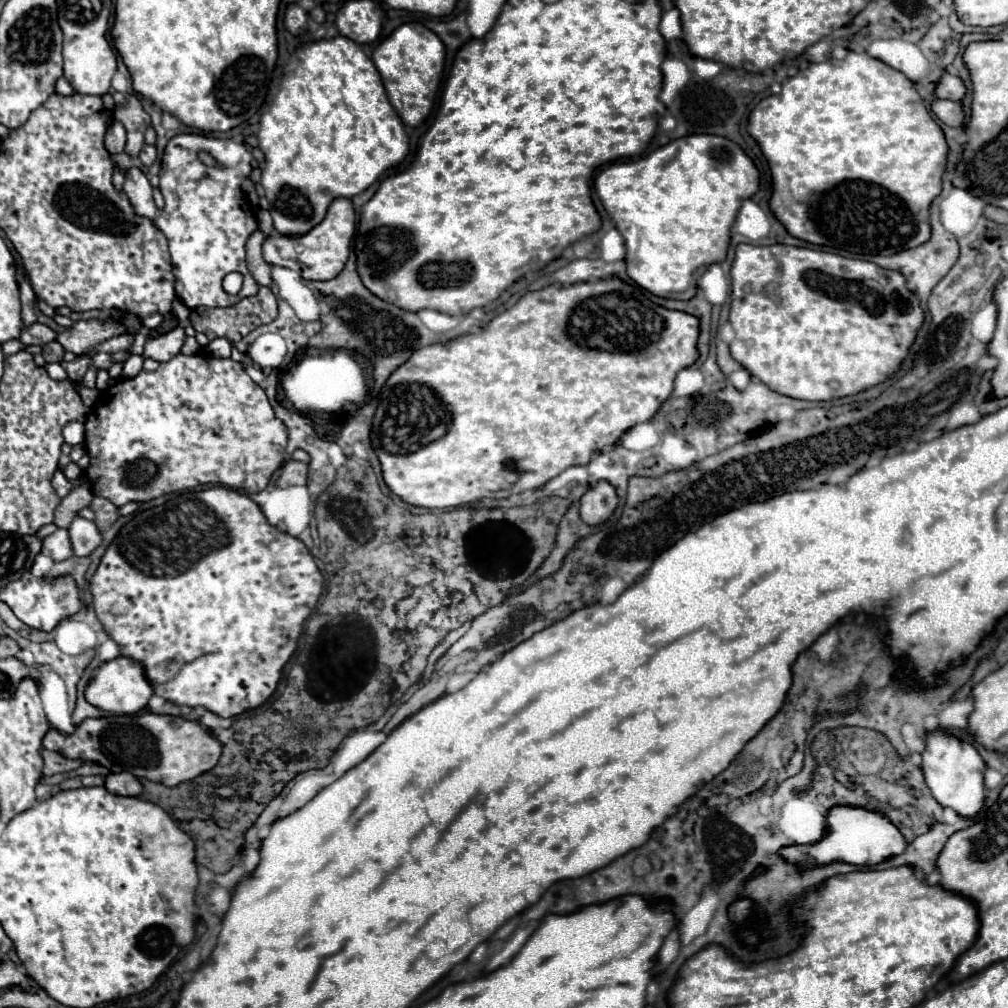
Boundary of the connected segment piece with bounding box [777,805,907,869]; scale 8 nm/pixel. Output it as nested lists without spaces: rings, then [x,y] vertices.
[[[833,805],[827,811],[825,835],[817,843],[787,845],[787,847],[781,847],[777,855],[785,863],[797,865],[799,869],[813,869],[835,861],[843,861],[851,865],[877,865],[887,857],[895,857],[903,853],[905,847],[907,847],[905,837],[885,813],[879,813],[867,807],[855,807],[855,805]]]

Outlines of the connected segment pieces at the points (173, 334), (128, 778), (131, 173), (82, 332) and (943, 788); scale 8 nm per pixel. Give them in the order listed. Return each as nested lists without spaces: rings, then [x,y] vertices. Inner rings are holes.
[[[175,327],[173,331],[165,333],[165,335],[159,335],[155,339],[149,339],[145,343],[145,351],[143,355],[145,357],[151,357],[155,361],[169,361],[171,357],[175,357],[181,347],[183,347],[183,341],[185,341],[185,331],[183,327]]]
[[[113,773],[105,777],[105,789],[113,795],[139,797],[143,793],[141,781],[133,773]]]
[[[133,167],[125,173],[123,191],[129,197],[137,215],[147,217],[147,219],[157,217],[157,205],[153,201],[153,187],[141,169]]]
[[[87,319],[77,321],[69,329],[57,335],[57,341],[65,347],[65,351],[71,351],[75,355],[89,353],[103,341],[127,333],[127,327],[117,319]]]
[[[945,729],[929,731],[925,737],[925,751],[921,753],[921,769],[925,775],[925,783],[931,789],[933,797],[943,807],[953,807],[959,815],[975,817],[983,807],[983,771],[985,761],[981,759],[979,751],[967,743],[957,739]]]

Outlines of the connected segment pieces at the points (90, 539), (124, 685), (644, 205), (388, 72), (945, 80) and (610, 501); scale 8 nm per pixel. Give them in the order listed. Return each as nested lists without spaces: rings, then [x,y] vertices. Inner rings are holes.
[[[83,517],[73,519],[73,523],[69,525],[69,535],[71,535],[71,543],[73,543],[73,553],[77,557],[91,555],[103,541],[103,535],[101,535],[99,527],[95,525],[95,521],[89,521]]]
[[[123,655],[113,659],[113,661],[103,663],[99,667],[97,675],[91,679],[91,683],[85,689],[85,699],[91,705],[95,705],[103,711],[117,713],[117,715],[133,715],[133,713],[143,711],[151,697],[153,697],[153,687],[149,683],[149,679],[145,677],[143,667],[137,661],[123,657]]]
[[[689,135],[638,158],[610,163],[595,179],[595,191],[627,243],[629,277],[667,299],[691,299],[697,293],[697,281],[713,263],[727,257],[729,227],[735,223],[741,201],[759,191],[759,171],[747,153],[733,141],[719,135]]]
[[[405,23],[381,41],[373,51],[373,63],[381,73],[387,95],[401,121],[409,127],[421,125],[433,109],[445,63],[445,45],[421,23]]]
[[[945,73],[945,75],[941,77],[935,93],[937,93],[939,99],[961,101],[961,99],[965,97],[967,89],[965,89],[965,85],[963,85],[963,81],[961,81],[959,77],[955,77],[955,75],[951,75],[951,73]]]
[[[607,481],[591,485],[591,489],[581,497],[581,519],[587,525],[601,525],[611,519],[619,499],[615,489]]]

